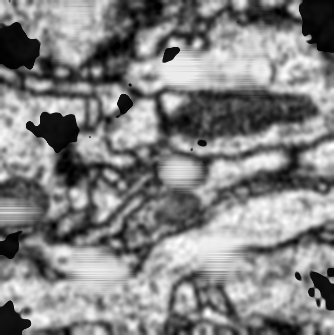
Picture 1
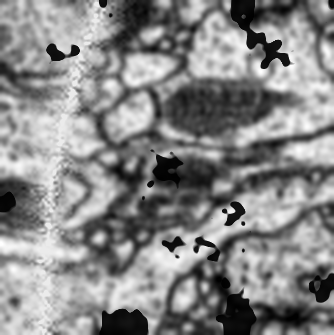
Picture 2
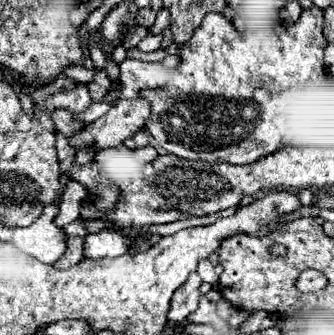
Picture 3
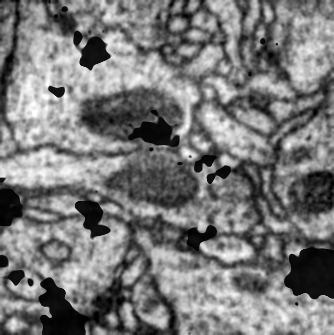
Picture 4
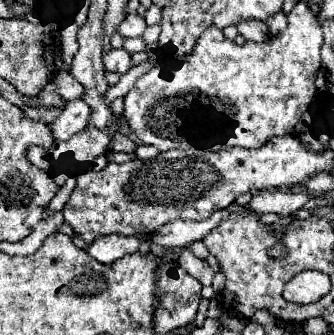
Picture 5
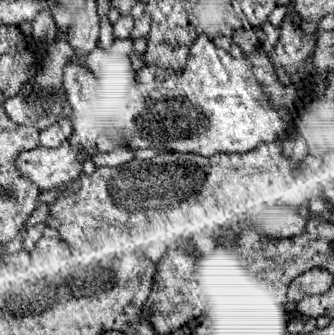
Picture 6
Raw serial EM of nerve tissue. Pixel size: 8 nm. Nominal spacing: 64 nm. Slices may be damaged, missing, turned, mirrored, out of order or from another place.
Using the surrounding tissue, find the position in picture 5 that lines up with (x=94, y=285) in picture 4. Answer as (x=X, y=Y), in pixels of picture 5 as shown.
(x=239, y=286)

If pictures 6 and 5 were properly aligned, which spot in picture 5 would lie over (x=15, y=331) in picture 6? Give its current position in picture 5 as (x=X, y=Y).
(x=7, y=334)

